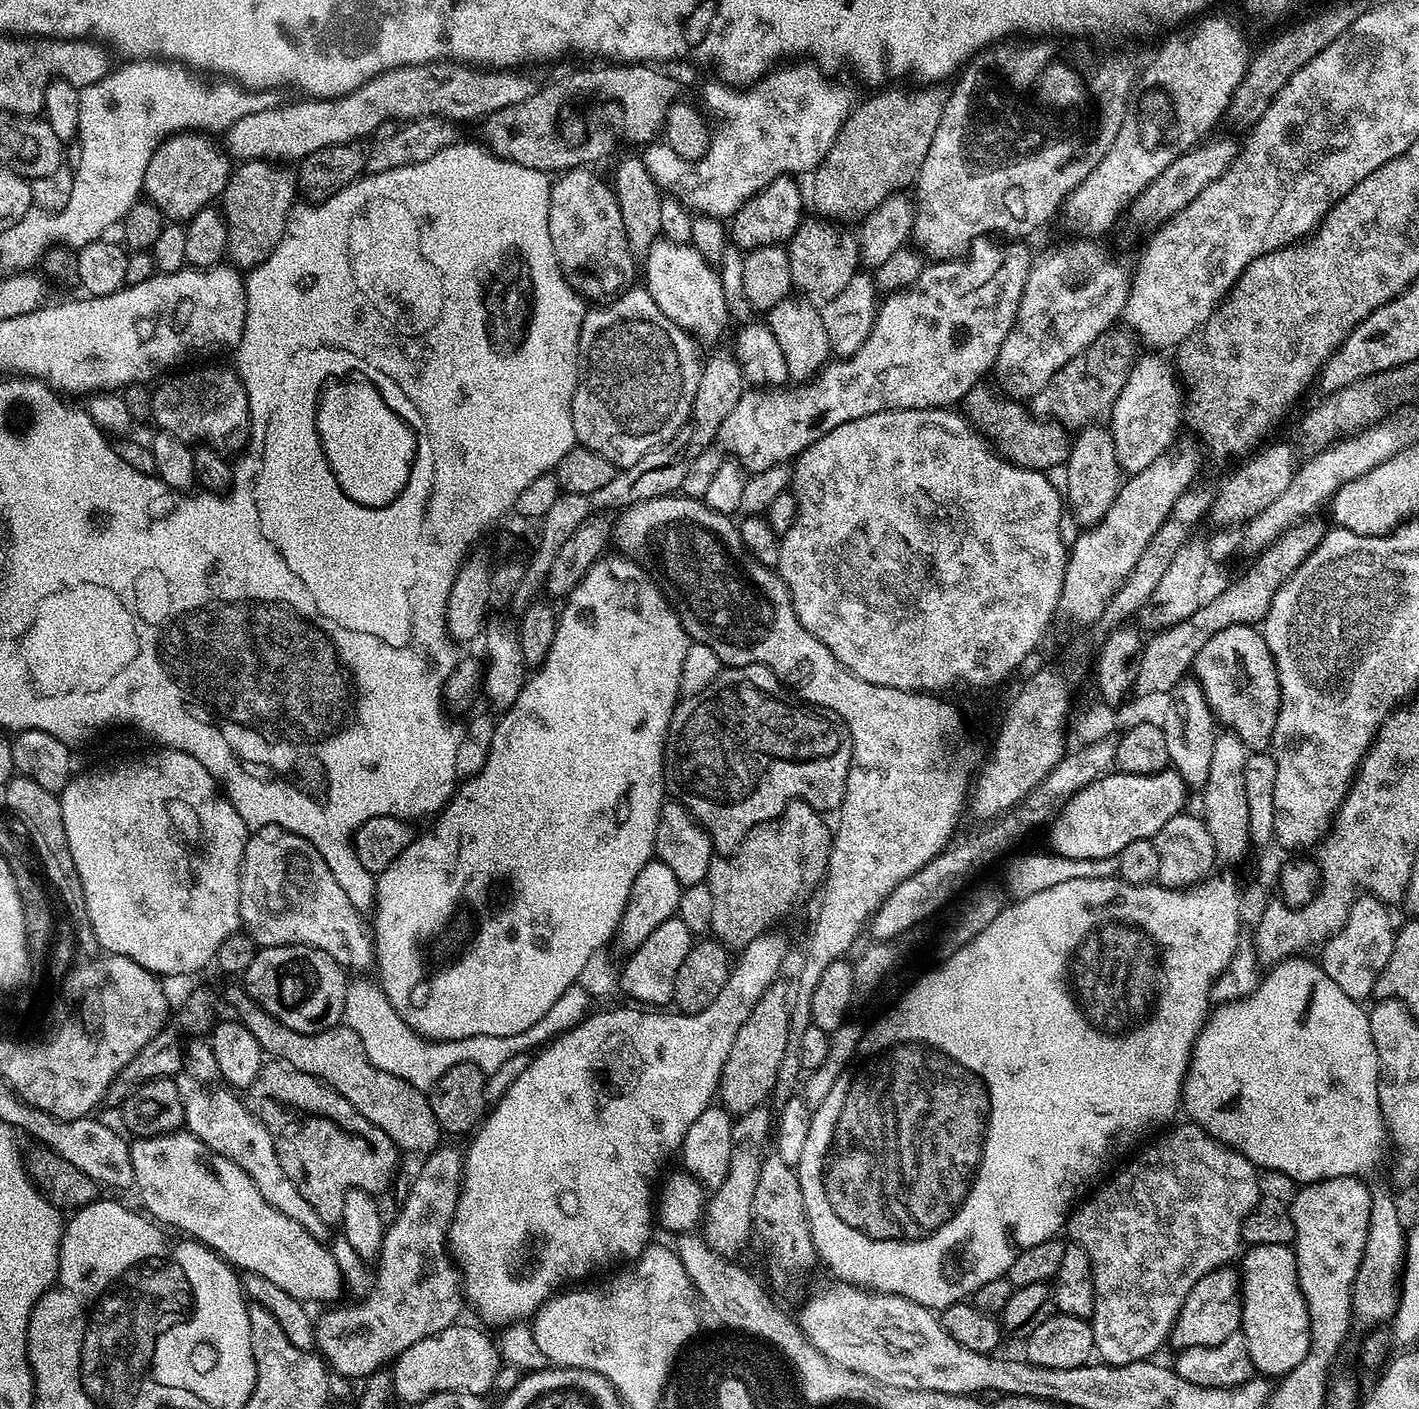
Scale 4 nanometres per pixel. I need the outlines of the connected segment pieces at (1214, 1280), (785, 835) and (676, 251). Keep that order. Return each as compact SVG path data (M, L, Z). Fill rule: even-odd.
M1232 1266L1215 1268L1210 1274L1198 1278L1190 1294L1186 1294L1186 1302L1182 1302L1182 1310L1178 1310L1178 1318L1172 1327L1171 1347L1183 1350L1194 1346L1218 1346L1218 1342L1226 1342L1226 1338L1241 1331L1240 1319L1243 1309L1240 1272Z
M791 800L791 802L784 807L782 814L778 814L770 822L762 822L758 826L754 826L754 830L750 830L750 834L746 834L746 838L735 852L731 852L728 856L717 855L709 866L708 877L706 883L710 894L714 894L714 918L712 919L712 926L710 929L711 935L719 940L721 944L727 946L732 950L742 950L750 942L754 942L754 938L758 938L764 932L769 931L773 927L775 920L780 920L796 903L799 902L803 896L808 896L817 891L821 887L822 881L828 870L828 849L832 847L832 837L830 835L830 824L827 824L825 817L816 809L811 808L804 800Z
M665 238L657 240L649 248L644 263L642 280L645 280L646 290L650 298L654 298L658 310L662 310L670 322L695 336L701 345L718 343L730 321L730 309L726 306L726 294L714 264L707 261L691 243Z

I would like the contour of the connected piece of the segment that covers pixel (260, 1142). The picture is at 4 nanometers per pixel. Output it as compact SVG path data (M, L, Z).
M216 1086L197 1087L194 1092L183 1097L183 1127L203 1144L210 1146L210 1150L242 1166L242 1170L250 1174L250 1182L258 1186L258 1194L262 1194L262 1198L266 1198L266 1202L270 1202L274 1210L282 1210L286 1218L294 1218L294 1222L298 1222L298 1226L305 1228L315 1240L327 1241L330 1233L328 1234L329 1225L325 1217L320 1216L318 1210L314 1210L314 1206L310 1206L310 1202L302 1198L298 1186L294 1186L294 1182L286 1178L286 1170L282 1170L282 1162L278 1162L278 1154L274 1150L274 1138L270 1138L270 1130L266 1130L259 1115L253 1109L251 1112L236 1097L239 1095L231 1087L212 1087Z

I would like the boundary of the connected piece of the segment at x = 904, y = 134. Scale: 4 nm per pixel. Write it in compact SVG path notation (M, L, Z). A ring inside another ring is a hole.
M904 86L887 87L861 104L859 101L846 118L838 138L834 138L834 146L830 146L826 158L815 169L811 177L810 204L820 211L817 213L823 219L833 222L863 221L888 196L903 193L915 185L922 162L926 162L926 154L930 154L930 142L934 142L934 132L938 130L938 122L942 118L946 92L940 86L924 86L921 92L900 87Z

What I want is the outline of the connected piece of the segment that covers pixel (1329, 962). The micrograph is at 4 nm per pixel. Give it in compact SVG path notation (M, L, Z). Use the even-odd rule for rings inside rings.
M1371 894L1361 895L1348 911L1348 917L1340 931L1328 937L1328 941L1322 946L1324 972L1334 978L1334 982L1345 994L1350 994L1350 998L1361 1002L1367 1001L1367 996L1371 997L1375 993L1378 978L1386 962L1390 962L1390 954L1394 950L1396 932L1387 911L1389 909L1384 901L1377 900Z

